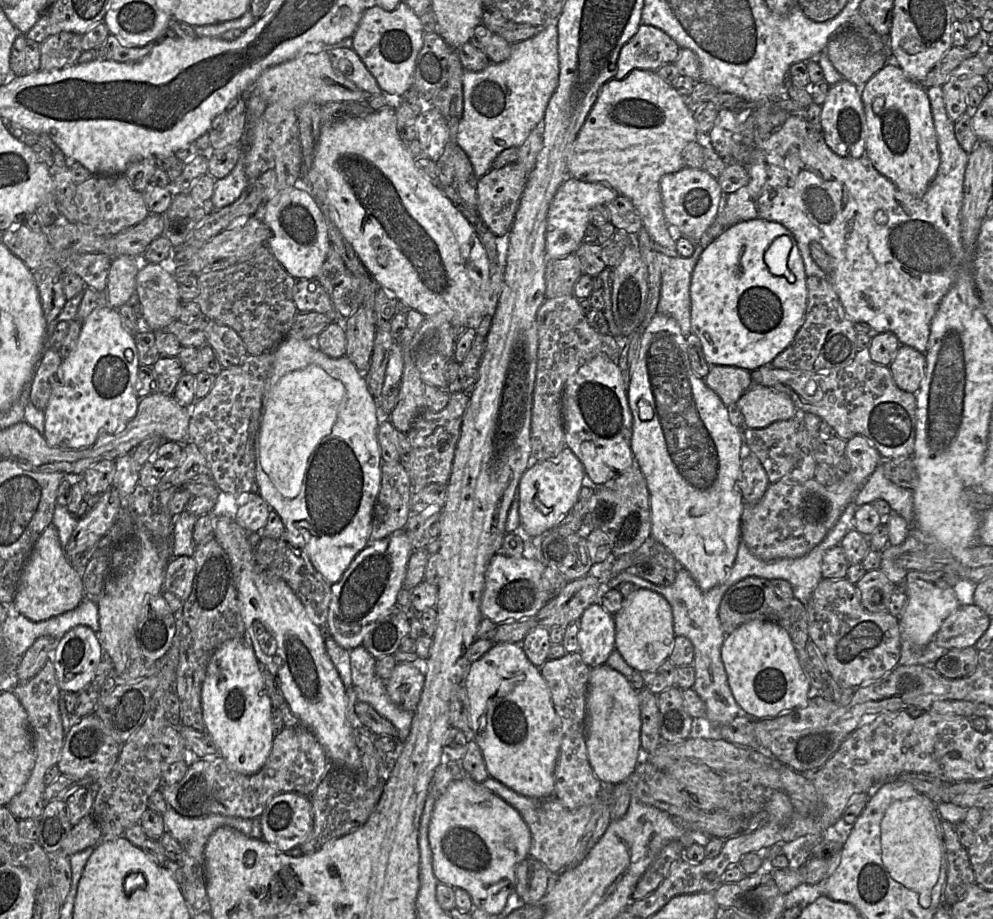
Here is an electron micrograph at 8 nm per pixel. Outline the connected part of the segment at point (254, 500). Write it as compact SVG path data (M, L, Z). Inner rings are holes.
M250 491L238 498L235 521L247 532L261 532L270 512L270 506L261 495Z

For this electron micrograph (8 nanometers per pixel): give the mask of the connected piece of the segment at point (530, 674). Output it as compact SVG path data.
M493 644L481 658L470 664L464 687L469 701L470 739L479 746L490 777L523 796L554 797L554 771L562 740L562 722L540 669L529 661L521 644Z

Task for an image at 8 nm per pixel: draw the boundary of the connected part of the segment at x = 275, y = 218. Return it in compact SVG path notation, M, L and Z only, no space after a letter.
M294 186L282 190L262 205L260 217L270 230L267 246L286 272L296 280L317 279L331 248L331 243L328 239L321 207L309 190L302 190Z

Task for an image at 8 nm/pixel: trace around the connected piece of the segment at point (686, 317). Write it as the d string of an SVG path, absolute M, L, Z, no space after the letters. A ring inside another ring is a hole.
M697 245L688 258L668 257L658 252L657 260L661 272L661 290L657 313L673 318L684 336L691 333L690 282L692 272L704 250Z

